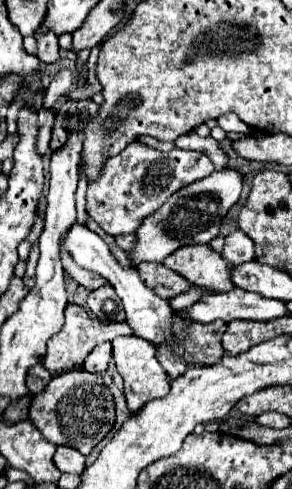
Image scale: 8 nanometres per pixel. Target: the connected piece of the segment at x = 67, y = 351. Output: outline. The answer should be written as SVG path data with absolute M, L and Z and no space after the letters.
M69 304L67 310L65 310L65 324L63 324L61 332L55 334L55 336L51 336L49 342L47 342L47 354L43 358L43 366L53 376L63 374L63 372L69 372L69 370L73 370L75 364L81 364L87 358L87 354L93 350L95 344L111 342L117 336L131 336L131 334L133 334L133 330L129 330L129 326L125 322L105 324L105 322L99 322L99 320L89 318L89 314L81 306Z

